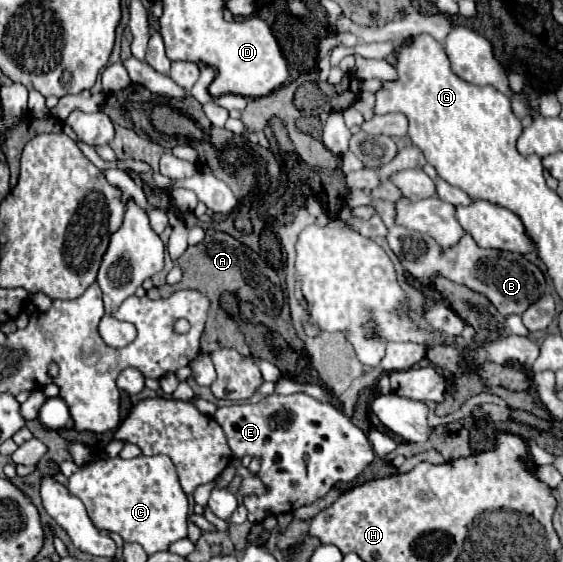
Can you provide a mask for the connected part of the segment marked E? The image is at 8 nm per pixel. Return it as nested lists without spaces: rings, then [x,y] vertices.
[[[293,393],[293,395],[269,395],[259,403],[243,403],[243,405],[229,405],[229,407],[217,407],[213,419],[223,427],[229,447],[233,451],[233,457],[261,457],[261,469],[259,477],[267,487],[267,493],[261,497],[245,497],[243,505],[249,511],[249,521],[259,523],[269,515],[279,513],[291,513],[303,505],[309,505],[317,501],[319,497],[325,497],[329,489],[337,483],[353,481],[375,457],[371,451],[371,443],[367,435],[355,427],[337,407],[331,403],[317,401],[305,393]]]

